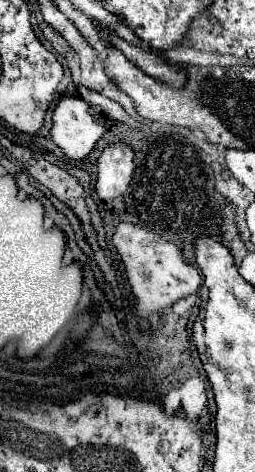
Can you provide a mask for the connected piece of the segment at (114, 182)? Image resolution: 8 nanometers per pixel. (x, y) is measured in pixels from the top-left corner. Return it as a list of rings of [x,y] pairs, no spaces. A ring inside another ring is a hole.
[[[108,144],[98,158],[96,192],[102,200],[122,196],[132,180],[134,152],[126,144]]]

